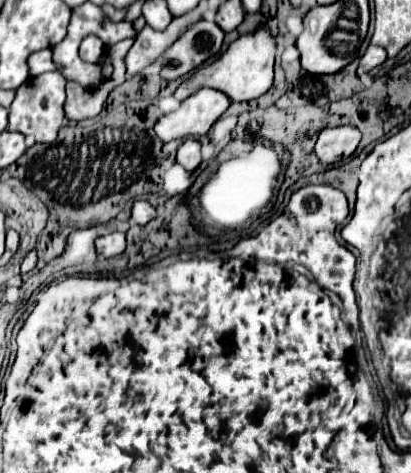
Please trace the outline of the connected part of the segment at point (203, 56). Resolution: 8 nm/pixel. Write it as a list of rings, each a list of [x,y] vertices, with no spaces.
[[[198,21],[186,29],[162,55],[162,77],[180,79],[214,57],[224,41],[224,31],[214,21]]]

